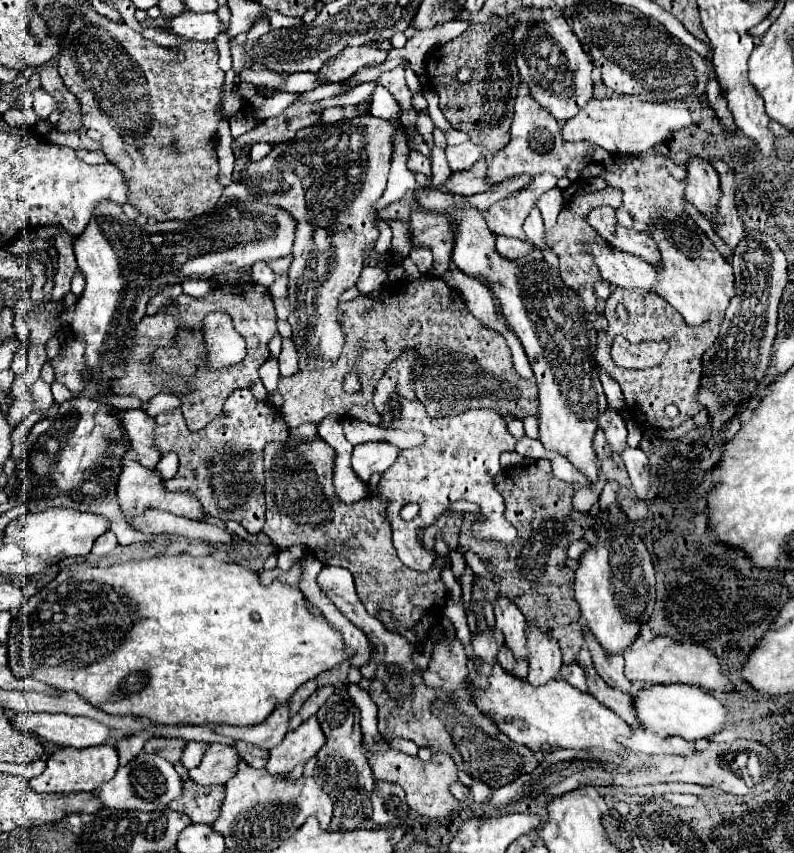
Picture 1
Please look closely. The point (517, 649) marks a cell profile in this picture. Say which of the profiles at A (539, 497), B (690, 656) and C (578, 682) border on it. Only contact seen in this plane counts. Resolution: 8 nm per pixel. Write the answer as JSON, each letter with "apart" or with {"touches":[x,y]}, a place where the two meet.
{"A":{"touches":[514,604]},"B":"apart","C":"apart"}

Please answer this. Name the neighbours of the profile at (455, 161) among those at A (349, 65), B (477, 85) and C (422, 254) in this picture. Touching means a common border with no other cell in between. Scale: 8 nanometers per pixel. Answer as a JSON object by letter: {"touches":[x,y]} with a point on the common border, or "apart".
{"A":"apart","B":{"touches":[473,143]},"C":"apart"}

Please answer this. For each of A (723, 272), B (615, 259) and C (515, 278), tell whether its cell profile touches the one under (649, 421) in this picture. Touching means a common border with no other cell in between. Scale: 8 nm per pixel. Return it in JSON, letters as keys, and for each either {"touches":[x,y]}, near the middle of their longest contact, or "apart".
{"A":{"touches":[682,315]},"B":{"touches":[634,290]},"C":{"touches":[594,355]}}

